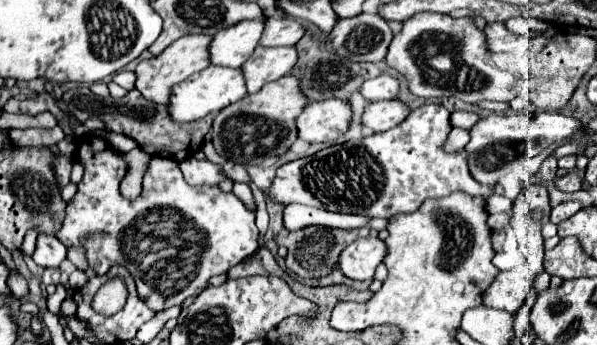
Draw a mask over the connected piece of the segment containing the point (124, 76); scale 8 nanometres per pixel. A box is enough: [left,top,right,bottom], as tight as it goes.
[114,70,136,90]

